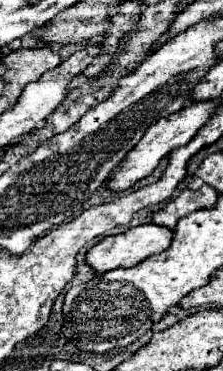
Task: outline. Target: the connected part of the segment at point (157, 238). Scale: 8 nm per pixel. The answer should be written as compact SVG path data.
M153 223L131 227L125 233L105 237L93 245L85 255L85 263L99 273L107 273L117 267L133 267L151 255L163 253L171 245L171 235L171 229L163 229Z

